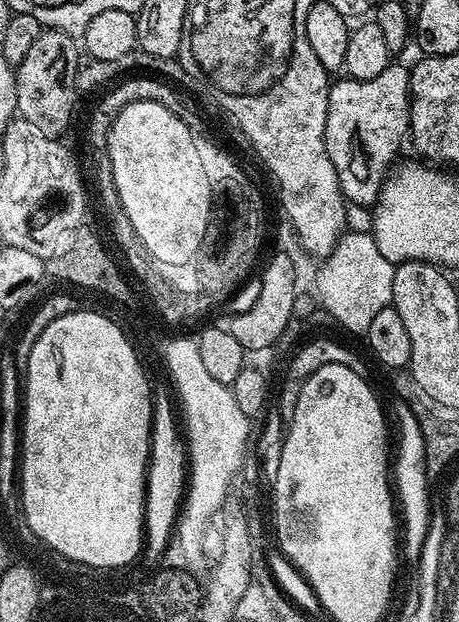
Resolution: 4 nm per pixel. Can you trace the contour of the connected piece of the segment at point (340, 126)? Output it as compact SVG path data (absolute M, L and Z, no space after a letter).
M392 62L377 78L353 80L342 78L334 81L330 89L331 107L325 118L325 154L329 154L329 162L333 162L333 170L337 170L337 182L344 197L352 205L372 205L378 199L385 175L388 173L387 162L394 156L403 135L408 135L411 126L411 74L408 65Z

